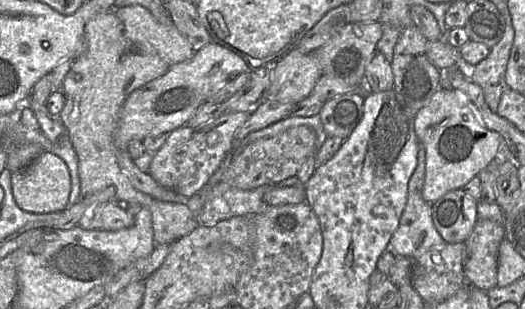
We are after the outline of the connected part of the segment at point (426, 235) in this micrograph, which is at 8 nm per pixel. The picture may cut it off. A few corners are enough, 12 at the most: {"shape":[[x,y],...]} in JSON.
{"shape":[[426,154],[417,166],[389,250],[413,262],[433,245],[445,245],[422,197]]}

